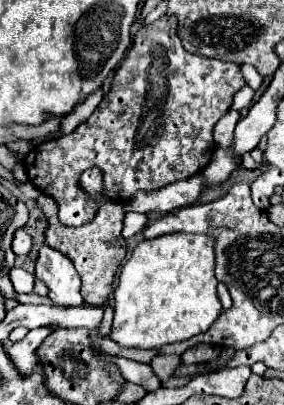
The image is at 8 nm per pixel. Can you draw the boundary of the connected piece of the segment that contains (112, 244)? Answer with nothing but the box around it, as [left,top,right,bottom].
[37,168,127,306]

